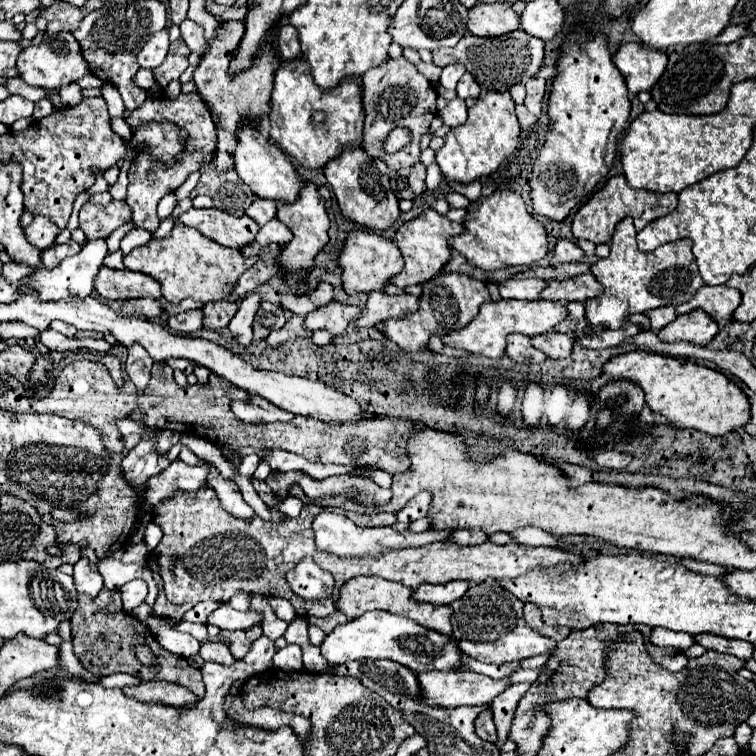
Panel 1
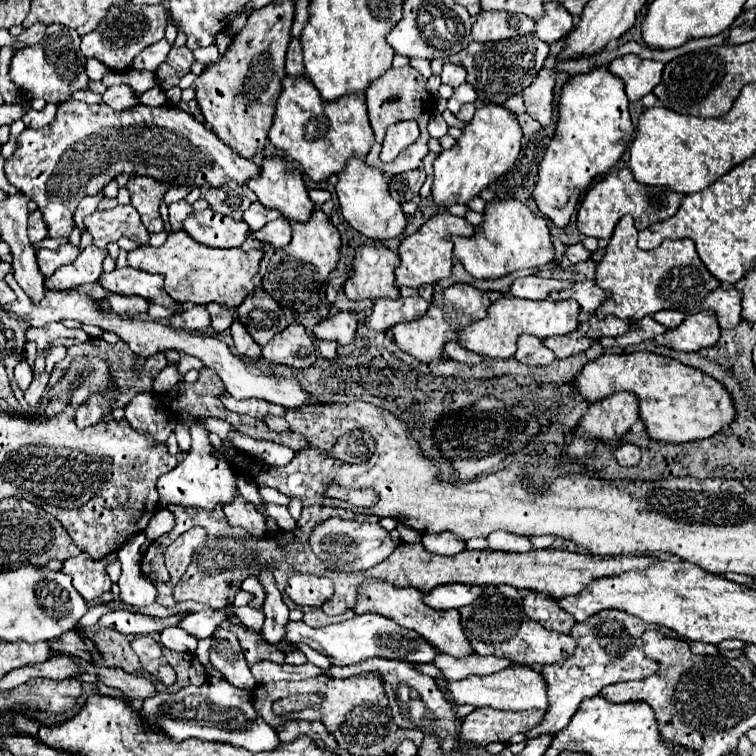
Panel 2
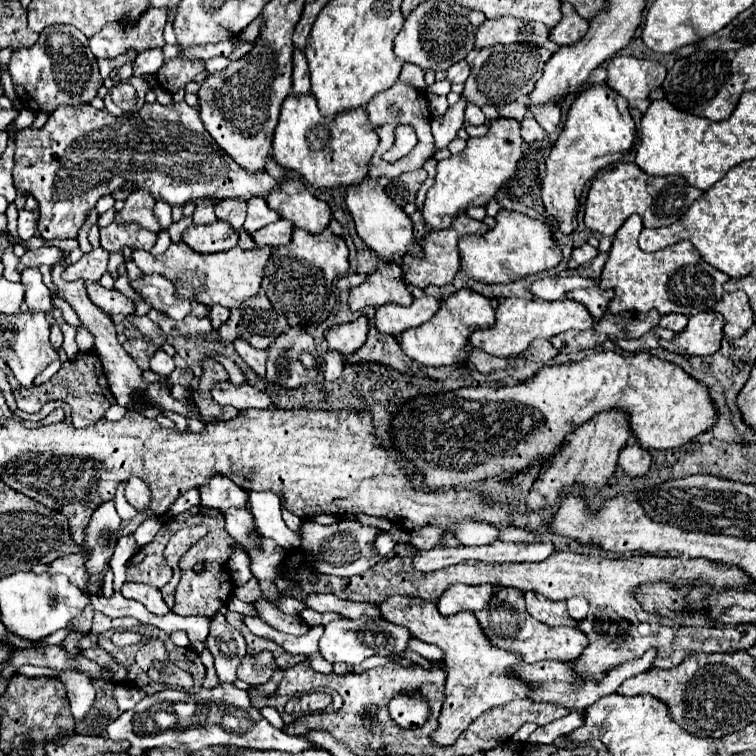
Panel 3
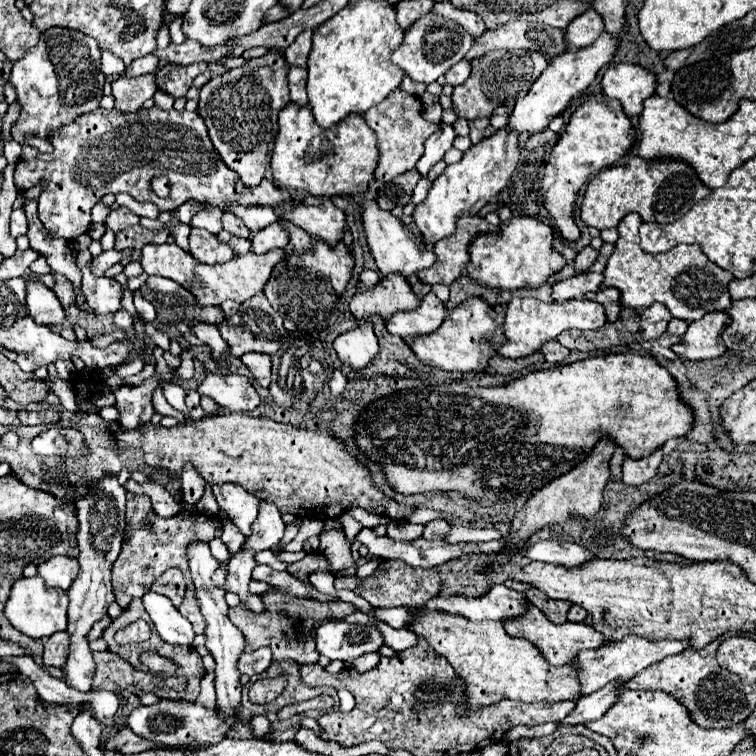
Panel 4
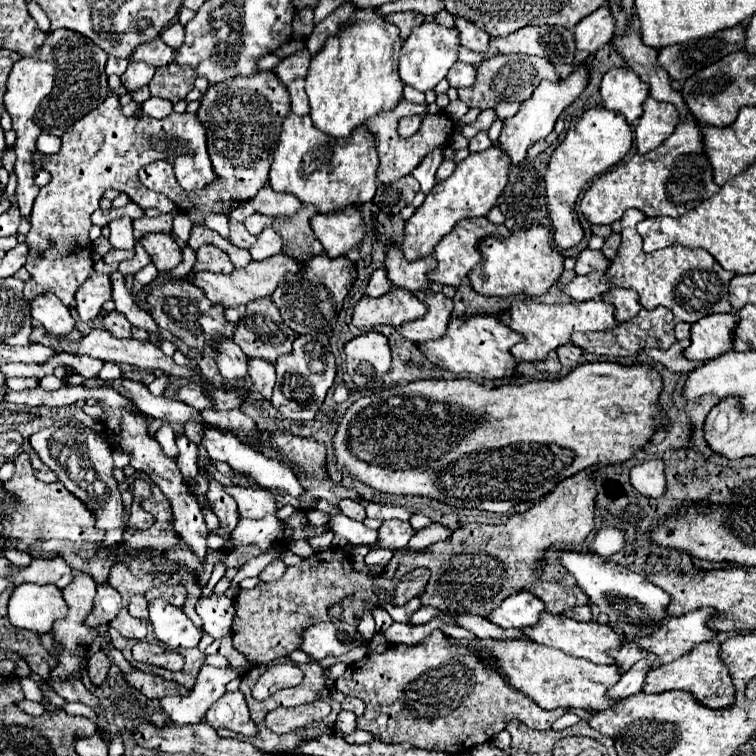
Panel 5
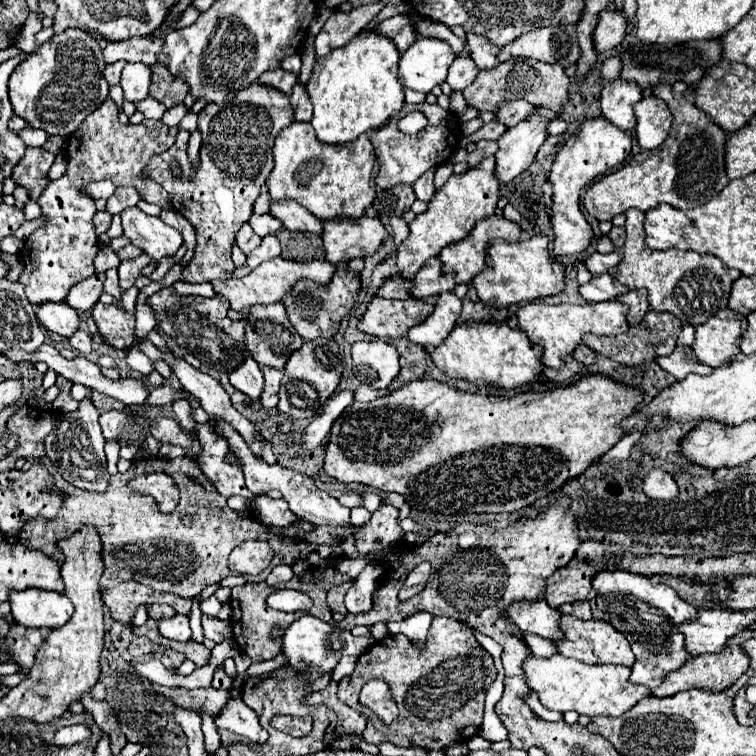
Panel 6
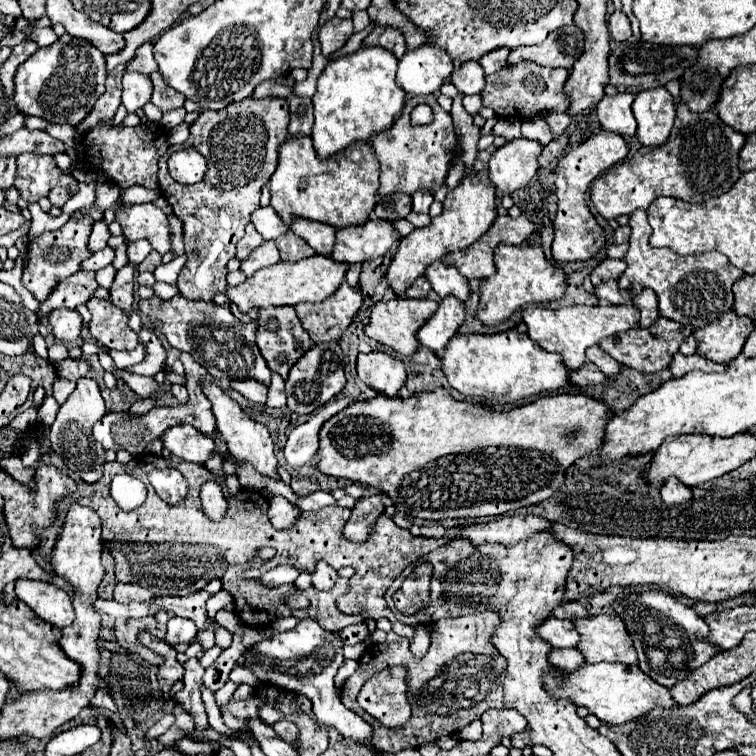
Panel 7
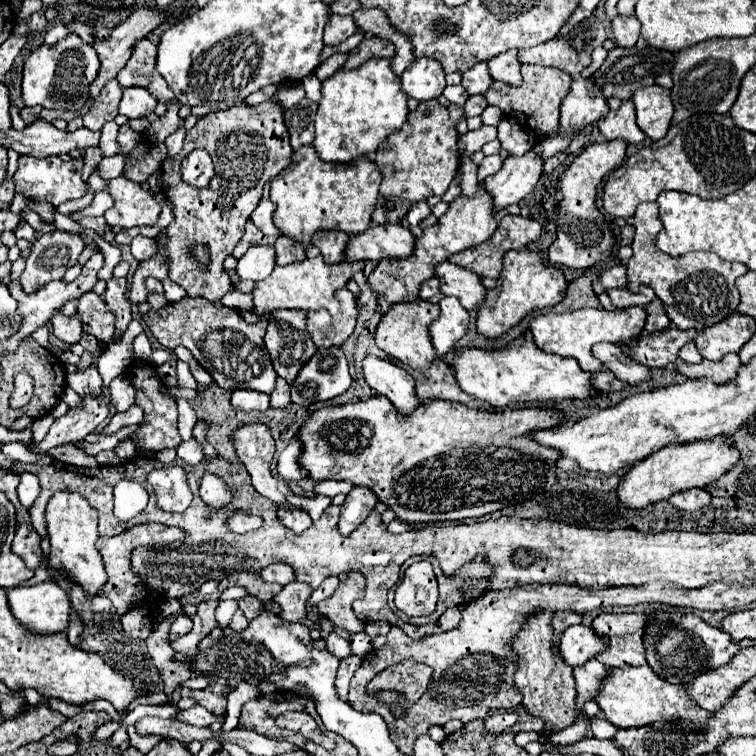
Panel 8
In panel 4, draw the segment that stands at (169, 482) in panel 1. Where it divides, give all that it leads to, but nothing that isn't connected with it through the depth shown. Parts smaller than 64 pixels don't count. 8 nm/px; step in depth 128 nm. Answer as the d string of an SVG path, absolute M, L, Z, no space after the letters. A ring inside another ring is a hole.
M216 484L212 486L214 496L218 500L218 506L228 512L234 524L240 528L240 532L246 536L250 524L256 520L258 508L260 508L260 498L252 496L248 490L236 484ZM269 549L258 553L255 558L257 564L265 564L278 571L286 571L289 566L288 564L281 562L279 558Z

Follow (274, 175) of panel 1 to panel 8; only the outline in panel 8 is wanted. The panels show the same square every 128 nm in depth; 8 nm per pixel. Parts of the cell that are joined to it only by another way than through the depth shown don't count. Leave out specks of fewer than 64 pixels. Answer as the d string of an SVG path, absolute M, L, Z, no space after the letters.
M402 224L370 226L366 232L350 238L346 248L346 260L384 260L384 258L408 258L414 252L416 236Z

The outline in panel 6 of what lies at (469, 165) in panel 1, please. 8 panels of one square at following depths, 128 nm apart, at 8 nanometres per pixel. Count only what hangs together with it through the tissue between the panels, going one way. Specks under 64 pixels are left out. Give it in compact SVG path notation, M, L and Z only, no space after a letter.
M494 156L490 158L484 158L476 168L470 168L468 172L464 174L454 174L450 176L450 180L434 194L434 198L430 200L428 204L428 210L424 214L418 214L414 218L414 222L410 224L410 236L398 246L398 270L400 270L400 276L404 280L412 280L416 276L416 272L428 262L428 258L436 258L440 254L440 250L444 246L450 246L450 244L456 244L460 240L464 240L472 228L476 226L478 220L484 220L484 218L490 218L494 216L494 210L496 210L496 202L498 202L498 180L494 178Z

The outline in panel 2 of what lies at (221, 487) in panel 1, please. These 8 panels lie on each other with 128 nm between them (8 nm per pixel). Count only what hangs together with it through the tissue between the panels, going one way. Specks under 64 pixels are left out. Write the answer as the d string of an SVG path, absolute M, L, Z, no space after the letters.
M238 496L238 500L234 504L224 506L224 514L228 518L230 526L238 526L248 530L248 534L252 536L264 536L266 534L266 524L262 514L254 508L254 504L246 502L242 496Z

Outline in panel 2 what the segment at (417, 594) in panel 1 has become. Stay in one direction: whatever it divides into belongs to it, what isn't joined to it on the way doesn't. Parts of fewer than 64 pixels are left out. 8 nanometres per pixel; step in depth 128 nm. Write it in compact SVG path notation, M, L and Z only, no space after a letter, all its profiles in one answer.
M442 584L440 588L434 588L432 594L428 594L424 602L428 602L436 610L452 610L452 608L458 610L462 606L474 604L480 594L482 594L480 586Z

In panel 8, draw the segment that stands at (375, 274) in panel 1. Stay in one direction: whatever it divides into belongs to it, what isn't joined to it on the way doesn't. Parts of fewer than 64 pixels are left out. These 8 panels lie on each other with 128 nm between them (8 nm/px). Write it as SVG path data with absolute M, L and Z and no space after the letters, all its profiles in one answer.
M414 300L412 304L396 304L390 308L390 312L380 320L378 324L378 330L376 330L376 346L380 350L384 350L388 356L392 356L394 360L414 368L414 370L420 370L420 372L426 372L432 362L436 360L436 350L432 346L432 340L430 340L430 334L428 334L428 328L434 320L434 314L432 314L432 308L434 304L426 302L426 300Z

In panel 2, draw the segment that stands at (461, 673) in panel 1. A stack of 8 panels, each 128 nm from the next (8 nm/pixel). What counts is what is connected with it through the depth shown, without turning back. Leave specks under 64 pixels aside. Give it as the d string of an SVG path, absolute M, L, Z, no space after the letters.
M508 666L488 676L468 676L460 682L446 684L458 704L472 704L474 708L492 706L500 710L546 710L548 708L548 684L540 670L530 666Z

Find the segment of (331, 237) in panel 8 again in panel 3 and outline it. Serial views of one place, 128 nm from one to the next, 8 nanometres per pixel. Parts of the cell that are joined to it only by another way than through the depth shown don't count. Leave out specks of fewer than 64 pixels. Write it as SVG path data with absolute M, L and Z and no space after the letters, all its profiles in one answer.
M158 102L144 104L142 110L122 116L112 116L108 110L96 110L90 104L84 108L56 108L48 122L34 130L24 128L16 136L16 156L14 156L14 186L23 194L32 194L38 200L40 210L40 236L44 240L56 238L76 238L84 222L88 220L94 204L114 190L128 188L130 192L138 186L154 196L154 200L168 202L170 206L184 206L190 200L226 200L240 198L248 200L252 196L266 198L278 188L278 182L264 170L256 174L244 172L208 134L198 110L186 102L172 102L162 106Z

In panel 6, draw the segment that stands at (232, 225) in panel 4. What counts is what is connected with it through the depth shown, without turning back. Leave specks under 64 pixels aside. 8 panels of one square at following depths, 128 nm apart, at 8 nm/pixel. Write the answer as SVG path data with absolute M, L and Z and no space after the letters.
M246 222L246 224L240 228L240 232L238 232L238 236L236 236L236 242L238 242L238 246L240 246L240 250L242 250L244 254L250 254L250 252L260 244L260 238L254 234L254 230L250 228L250 224Z

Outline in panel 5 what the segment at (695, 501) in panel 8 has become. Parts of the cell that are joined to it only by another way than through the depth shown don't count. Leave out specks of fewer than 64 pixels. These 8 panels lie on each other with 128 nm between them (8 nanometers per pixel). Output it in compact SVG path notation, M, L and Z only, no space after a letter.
M648 460L630 470L630 484L646 498L660 498L666 494L666 476L662 460Z

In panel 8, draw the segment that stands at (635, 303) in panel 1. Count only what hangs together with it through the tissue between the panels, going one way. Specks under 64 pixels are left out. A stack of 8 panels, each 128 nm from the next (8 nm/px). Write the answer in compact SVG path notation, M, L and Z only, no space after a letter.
M658 202L640 204L634 214L634 226L634 256L626 264L630 291L638 293L641 285L650 286L664 302L668 318L680 330L704 330L736 312L740 302L736 278L744 276L748 272L748 266L740 262L724 262L714 252L692 252L680 258L670 258L668 254L660 252L656 248L656 234L664 228L664 224L658 214Z

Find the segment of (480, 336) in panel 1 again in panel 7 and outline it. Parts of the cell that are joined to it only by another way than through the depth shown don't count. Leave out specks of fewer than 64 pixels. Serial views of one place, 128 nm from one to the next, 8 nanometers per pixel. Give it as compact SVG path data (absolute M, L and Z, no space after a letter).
M622 304L622 306L568 306L560 310L546 310L546 308L536 308L528 306L522 312L522 318L528 326L528 336L544 350L548 352L558 352L568 364L570 370L578 370L586 364L586 348L594 346L596 340L604 340L612 334L626 332L630 328L638 326L640 320L640 310L632 304Z

